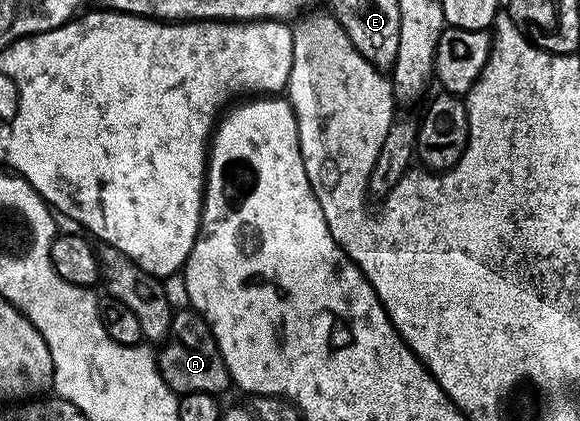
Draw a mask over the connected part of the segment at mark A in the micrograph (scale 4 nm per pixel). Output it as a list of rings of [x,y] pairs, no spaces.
[[[195,309],[177,310],[172,317],[172,328],[158,351],[160,376],[177,396],[190,393],[210,393],[217,397],[230,387],[232,378],[226,369],[226,361],[212,336],[210,325]]]

